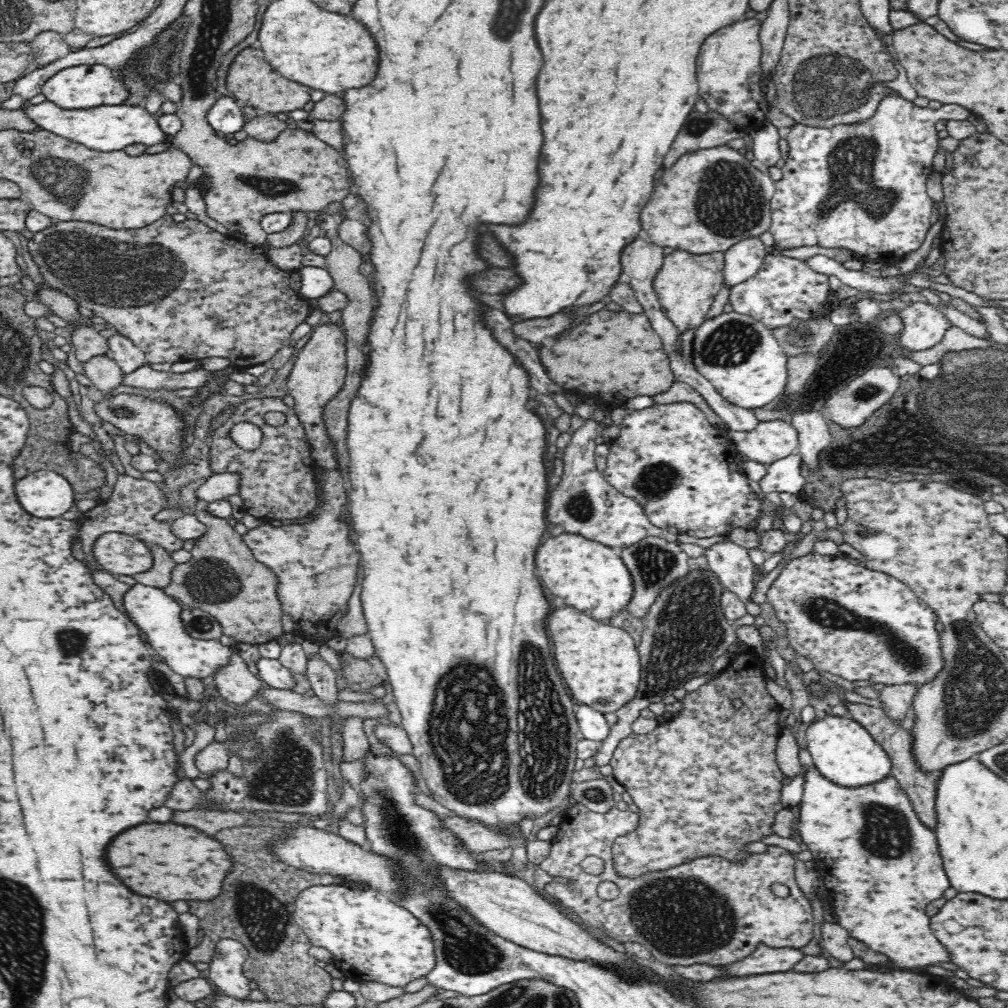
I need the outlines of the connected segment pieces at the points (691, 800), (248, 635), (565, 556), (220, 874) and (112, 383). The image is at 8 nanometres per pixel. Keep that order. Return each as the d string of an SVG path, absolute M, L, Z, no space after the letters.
M734 643L726 667L696 691L684 692L683 708L670 720L648 734L630 733L613 752L610 766L614 778L625 786L640 812L638 828L618 837L612 845L614 868L620 876L638 878L642 874L668 870L703 855L718 855L730 862L748 858L746 844L772 836L776 813L783 809L780 790L784 773L778 766L776 744L780 738L778 714L783 708L768 693L762 660L748 646Z
M206 499L195 501L193 513L206 525L206 532L196 539L192 559L186 564L176 564L170 585L163 592L179 601L183 608L200 608L214 616L222 626L222 634L235 638L237 643L259 645L281 636L283 609L274 572L255 560L242 535L234 531L227 518L208 513Z
M562 532L548 538L538 548L536 574L544 588L548 588L554 596L564 598L568 606L578 608L593 620L609 620L619 614L634 592L632 575L620 558L619 551L579 534Z
M158 822L140 824L118 834L118 838L110 842L106 858L130 890L166 902L216 898L222 892L222 882L232 866L226 848L202 830Z
M108 355L94 356L83 364L85 375L104 396L122 384L125 375L118 363Z

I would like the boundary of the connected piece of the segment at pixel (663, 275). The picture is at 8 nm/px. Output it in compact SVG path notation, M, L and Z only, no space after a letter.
M674 250L663 258L663 265L653 280L653 289L680 334L689 328L698 328L706 320L714 296L722 288L723 270L724 253L692 254L686 250Z

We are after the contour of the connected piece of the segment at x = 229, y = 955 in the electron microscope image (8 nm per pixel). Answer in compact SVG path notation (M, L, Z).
M230 938L220 939L209 963L208 980L230 998L250 1000L252 982L243 972L246 959L246 947L242 943Z

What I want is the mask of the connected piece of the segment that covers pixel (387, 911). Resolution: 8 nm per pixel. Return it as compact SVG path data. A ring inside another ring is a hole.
M330 884L314 885L297 894L293 918L306 933L310 944L323 946L332 954L332 962L358 983L381 982L390 986L406 986L409 982L427 976L436 964L431 932L409 910L392 902L392 898L374 890Z

